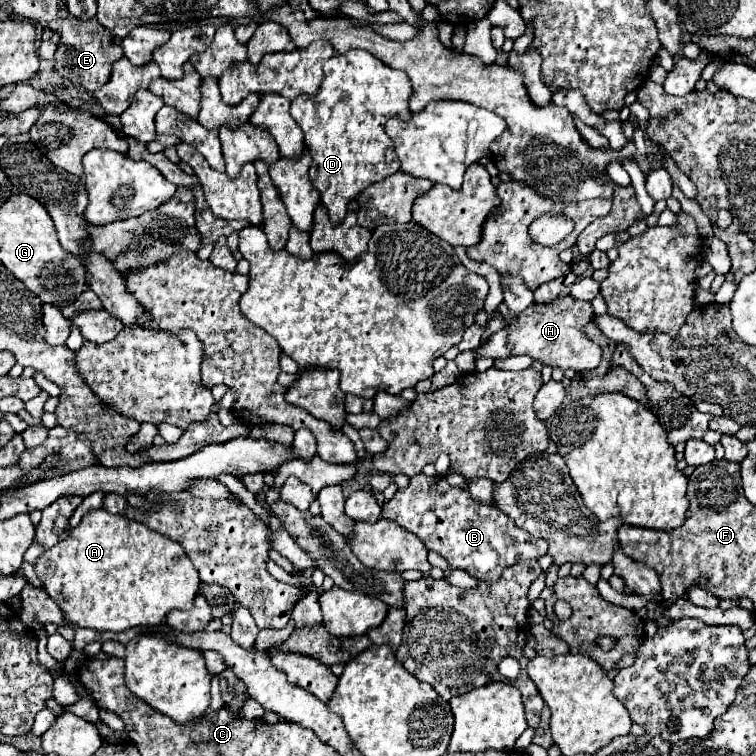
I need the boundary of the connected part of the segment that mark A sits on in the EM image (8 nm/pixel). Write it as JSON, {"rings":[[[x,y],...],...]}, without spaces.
{"rings":[[[104,507],[86,513],[66,539],[44,551],[34,563],[34,573],[42,581],[46,593],[60,605],[68,621],[96,631],[126,631],[138,625],[160,625],[168,611],[190,609],[200,585],[198,571],[180,543],[174,543],[144,523],[124,515],[112,515]]]}

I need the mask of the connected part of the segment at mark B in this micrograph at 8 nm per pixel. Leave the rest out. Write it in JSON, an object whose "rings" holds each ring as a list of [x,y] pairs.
{"rings":[[[424,473],[410,479],[410,485],[386,503],[386,519],[396,521],[406,531],[422,539],[428,551],[442,555],[452,569],[464,569],[478,581],[494,581],[500,573],[524,559],[546,555],[546,539],[534,539],[530,533],[514,527],[514,521],[496,507],[478,505],[460,487],[448,485],[444,477],[426,477]]]}

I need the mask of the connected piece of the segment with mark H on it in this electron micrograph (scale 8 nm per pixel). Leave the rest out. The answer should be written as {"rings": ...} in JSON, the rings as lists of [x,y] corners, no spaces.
{"rings":[[[570,295],[556,299],[554,303],[532,303],[524,313],[518,315],[514,325],[506,325],[502,331],[490,335],[476,351],[476,359],[492,357],[492,359],[508,359],[516,355],[528,355],[532,359],[540,359],[544,365],[586,371],[594,369],[600,363],[600,347],[588,339],[584,333],[586,323],[594,317],[592,305],[588,301],[572,299]]]}

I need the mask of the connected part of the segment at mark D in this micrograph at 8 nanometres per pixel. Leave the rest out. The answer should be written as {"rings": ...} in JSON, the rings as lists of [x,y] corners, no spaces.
{"rings":[[[352,49],[346,55],[334,55],[324,63],[324,81],[318,95],[298,95],[290,105],[290,115],[304,131],[304,145],[312,155],[310,177],[314,187],[320,191],[320,199],[328,209],[328,215],[334,223],[340,223],[346,215],[346,205],[368,185],[396,173],[400,163],[386,161],[386,149],[392,147],[390,137],[384,133],[384,123],[388,117],[398,117],[408,121],[408,97],[412,93],[408,75],[398,69],[390,69],[380,59],[370,55],[364,49]]]}

